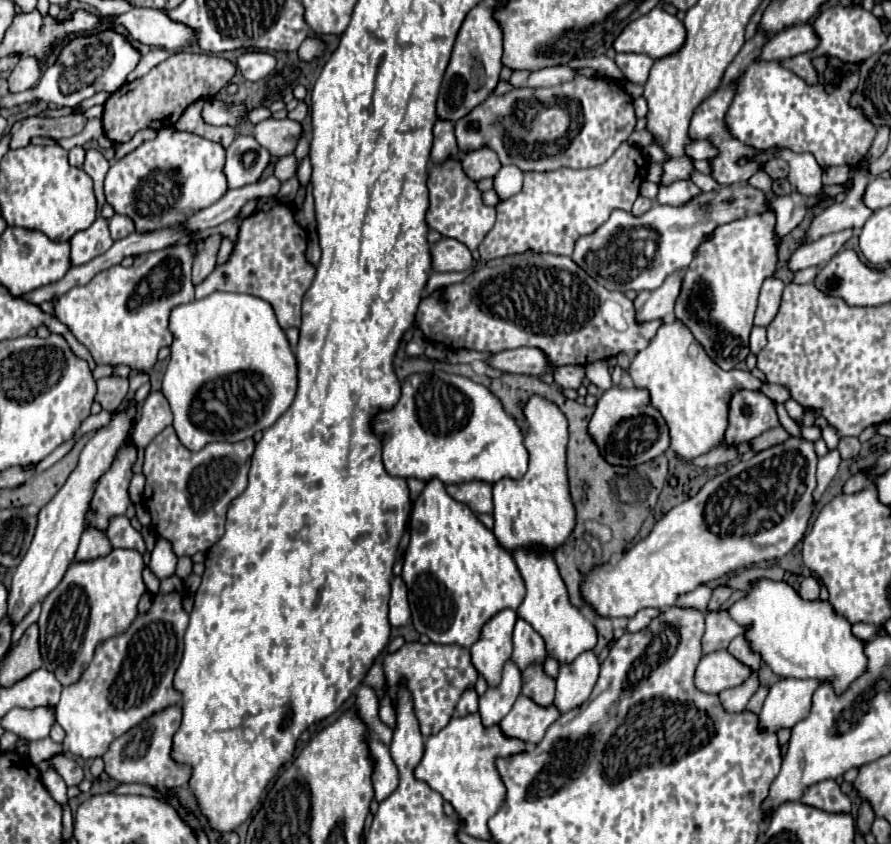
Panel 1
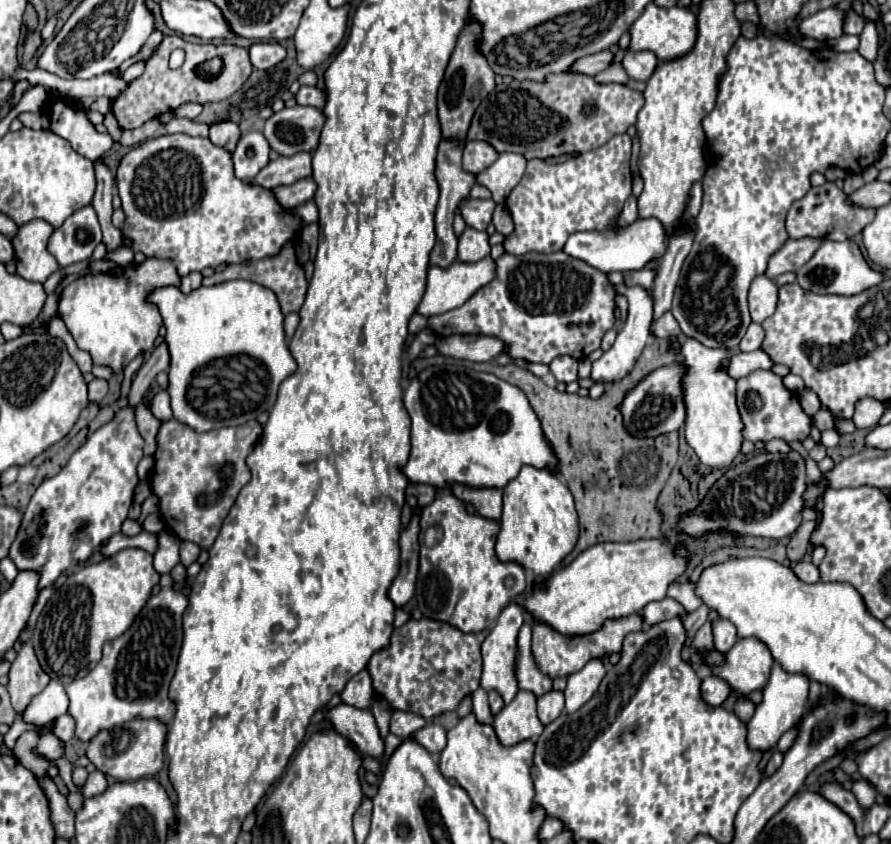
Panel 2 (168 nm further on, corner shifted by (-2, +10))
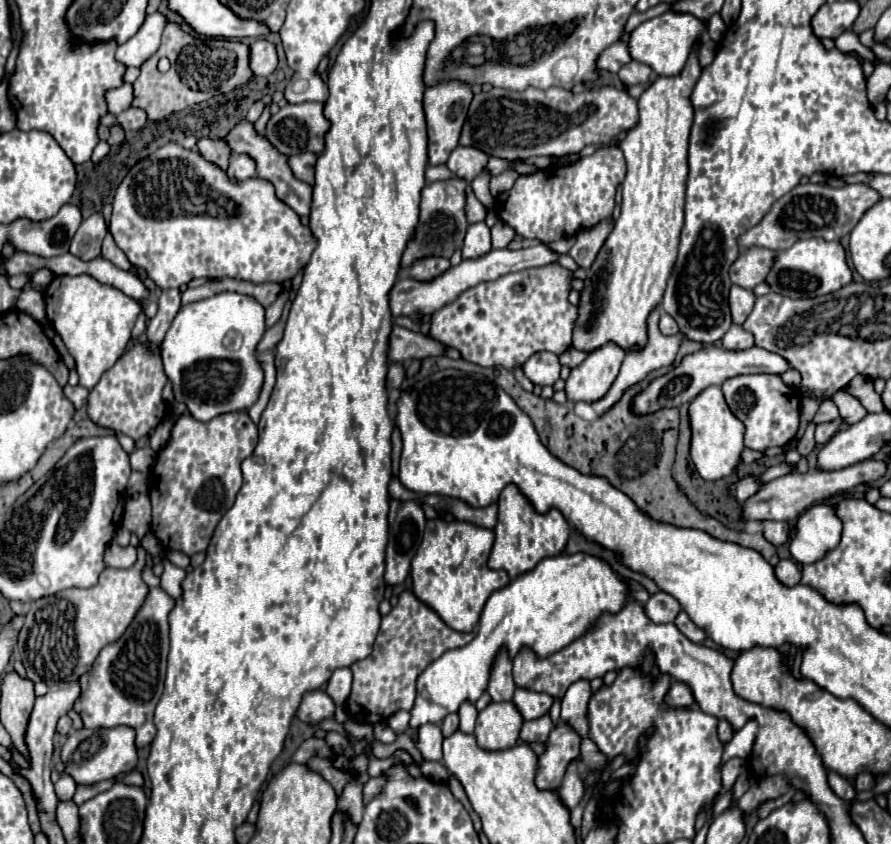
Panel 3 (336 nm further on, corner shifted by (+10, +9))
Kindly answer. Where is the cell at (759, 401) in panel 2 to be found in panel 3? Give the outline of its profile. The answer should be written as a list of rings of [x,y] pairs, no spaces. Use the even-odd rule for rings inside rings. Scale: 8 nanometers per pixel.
[[[772,374],[734,376],[722,384],[722,392],[732,414],[740,418],[746,426],[744,444],[748,448],[766,450],[774,446],[784,446],[796,436],[796,430],[800,424],[802,394],[796,388],[786,386],[780,376],[772,376]]]

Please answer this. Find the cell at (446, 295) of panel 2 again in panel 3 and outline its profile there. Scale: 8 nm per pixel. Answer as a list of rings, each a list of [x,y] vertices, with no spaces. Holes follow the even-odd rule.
[[[534,244],[528,248],[520,248],[520,250],[502,248],[502,250],[490,250],[488,254],[480,256],[476,260],[462,260],[460,266],[450,268],[440,278],[436,278],[436,282],[428,282],[428,286],[420,286],[420,282],[412,282],[412,278],[402,278],[402,280],[396,280],[396,284],[392,286],[392,290],[388,294],[390,312],[394,318],[396,316],[412,318],[416,312],[426,316],[426,314],[440,310],[448,302],[456,300],[464,290],[468,290],[468,286],[476,286],[476,282],[496,280],[508,272],[516,272],[516,270],[524,270],[524,268],[532,268],[532,266],[546,266],[546,264],[552,264],[556,258],[558,258],[558,254],[554,254],[544,244]]]

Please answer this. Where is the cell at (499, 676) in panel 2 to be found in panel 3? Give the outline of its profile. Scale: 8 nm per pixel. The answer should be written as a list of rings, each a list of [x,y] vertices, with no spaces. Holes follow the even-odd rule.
[[[502,650],[492,666],[490,674],[490,684],[488,684],[488,694],[492,696],[494,702],[508,702],[516,690],[516,684],[512,682],[512,662]]]

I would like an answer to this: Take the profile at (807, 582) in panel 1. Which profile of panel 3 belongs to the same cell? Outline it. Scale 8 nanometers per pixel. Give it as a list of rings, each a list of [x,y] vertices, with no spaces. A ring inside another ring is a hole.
[[[780,560],[774,568],[774,574],[784,586],[796,586],[800,582],[800,568],[794,560]]]

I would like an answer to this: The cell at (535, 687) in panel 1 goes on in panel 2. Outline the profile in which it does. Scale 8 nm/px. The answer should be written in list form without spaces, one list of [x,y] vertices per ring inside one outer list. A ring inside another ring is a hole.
[[[548,691],[544,695],[538,697],[538,717],[544,725],[548,725],[548,721],[554,721],[564,709],[564,695],[562,691]]]

